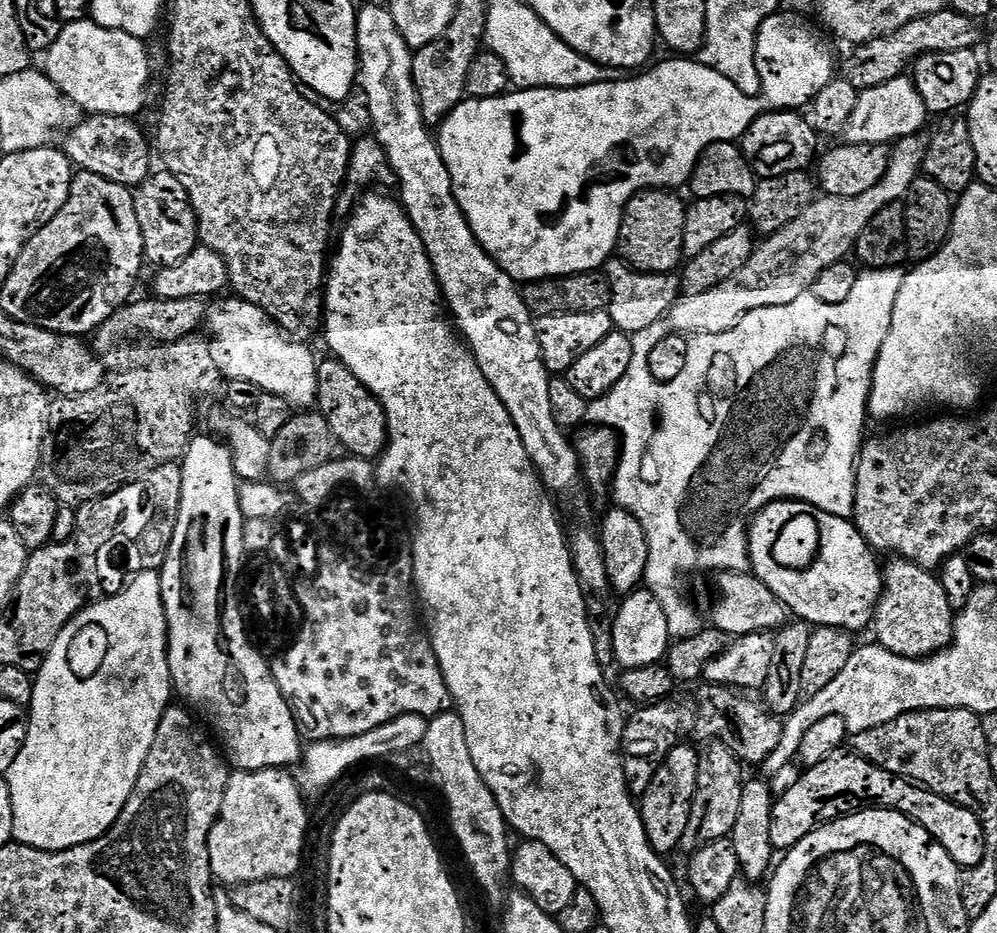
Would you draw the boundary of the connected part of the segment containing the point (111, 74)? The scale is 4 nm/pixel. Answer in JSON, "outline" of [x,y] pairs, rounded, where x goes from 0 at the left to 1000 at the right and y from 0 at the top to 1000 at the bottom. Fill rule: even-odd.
{"outline":[[[85,19],[73,26],[64,26],[58,36],[58,45],[50,49],[46,57],[48,83],[73,107],[85,121],[98,124],[130,124],[139,125],[144,110],[148,107],[148,89],[152,86],[152,69],[148,65],[145,44],[134,41],[118,32],[106,32],[98,28],[90,19]]]}

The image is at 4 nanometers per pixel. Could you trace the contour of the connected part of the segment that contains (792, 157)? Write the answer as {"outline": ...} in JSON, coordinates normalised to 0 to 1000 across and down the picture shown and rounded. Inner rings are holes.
{"outline":[[[798,118],[767,120],[748,139],[748,144],[744,148],[746,168],[748,174],[752,174],[759,190],[780,191],[784,186],[813,181],[813,176],[815,179],[816,173],[823,162],[823,147],[813,128],[806,125],[805,129],[802,124],[804,124],[803,121]]]}

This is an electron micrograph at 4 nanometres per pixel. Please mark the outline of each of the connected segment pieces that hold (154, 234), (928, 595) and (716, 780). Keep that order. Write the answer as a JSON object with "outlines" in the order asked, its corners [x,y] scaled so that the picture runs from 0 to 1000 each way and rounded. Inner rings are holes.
{"outlines":[[[[168,182],[153,183],[145,197],[135,203],[138,242],[142,242],[144,277],[157,288],[175,286],[198,266],[201,257],[201,240],[197,237],[197,226],[189,211],[187,199],[175,191]]],[[[902,598],[886,610],[887,635],[879,652],[878,685],[883,693],[914,707],[926,707],[947,698],[955,689],[959,674],[959,660],[953,645],[949,645],[949,632],[945,632],[942,616]]],[[[714,795],[707,802],[710,803],[702,806],[700,842],[696,860],[692,864],[692,881],[682,904],[682,909],[686,911],[697,911],[717,900],[733,897],[744,861],[745,842],[748,837],[747,820],[743,819],[742,814],[727,797]]]]}

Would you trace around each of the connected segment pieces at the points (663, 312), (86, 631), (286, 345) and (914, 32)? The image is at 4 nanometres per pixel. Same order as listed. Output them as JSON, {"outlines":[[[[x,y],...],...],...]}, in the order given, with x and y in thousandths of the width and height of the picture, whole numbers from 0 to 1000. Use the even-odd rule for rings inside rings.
{"outlines":[[[[621,277],[611,278],[604,288],[612,302],[612,324],[609,333],[619,356],[650,356],[658,346],[669,340],[684,316],[684,300],[681,295],[668,292],[641,292]]],[[[159,612],[139,613],[137,617],[129,621],[126,629],[117,639],[105,639],[104,642],[89,647],[77,660],[73,660],[62,675],[62,680],[58,680],[54,692],[44,704],[44,712],[35,721],[34,728],[36,734],[32,758],[28,763],[26,795],[18,812],[14,812],[14,821],[10,821],[6,833],[12,861],[12,890],[15,904],[25,905],[43,913],[61,913],[67,909],[97,900],[99,896],[106,895],[116,883],[116,878],[122,872],[126,860],[136,848],[136,839],[142,830],[142,821],[154,800],[158,774],[166,760],[171,758],[172,750],[169,749],[174,749],[173,723],[169,713],[169,668],[162,645]]],[[[240,319],[225,322],[222,326],[212,327],[207,339],[207,356],[211,361],[215,388],[221,397],[221,402],[226,408],[242,407],[255,409],[266,421],[279,422],[293,433],[294,438],[309,439],[318,432],[317,419],[319,418],[319,382],[309,374],[308,368],[290,362],[274,344],[268,342],[265,333],[259,328]]],[[[948,11],[941,15],[933,15],[905,28],[905,32],[897,32],[897,36],[889,36],[885,41],[877,41],[873,45],[856,50],[847,69],[846,85],[853,88],[861,96],[885,92],[894,86],[908,80],[918,70],[923,61],[938,56],[952,56],[953,54],[978,53],[979,46],[984,46],[984,27],[966,17],[958,11]]]]}

